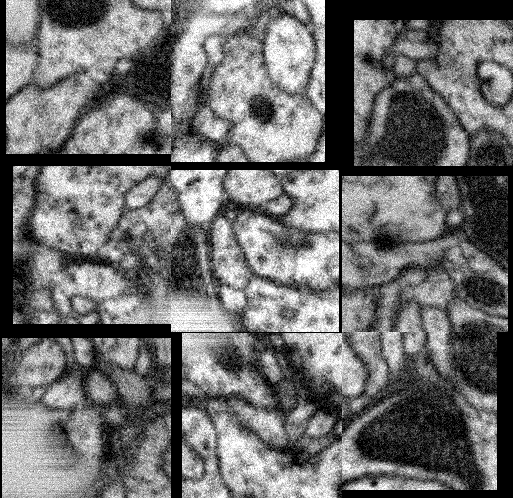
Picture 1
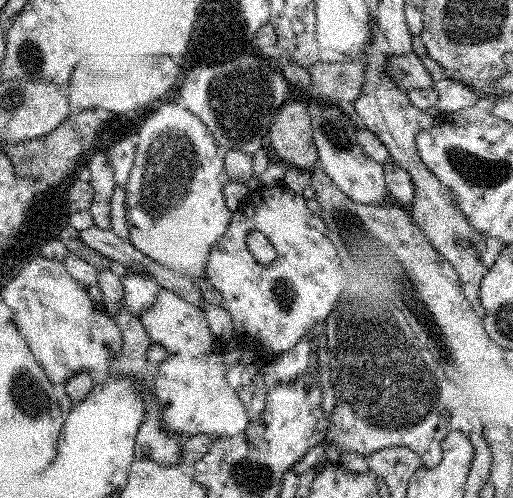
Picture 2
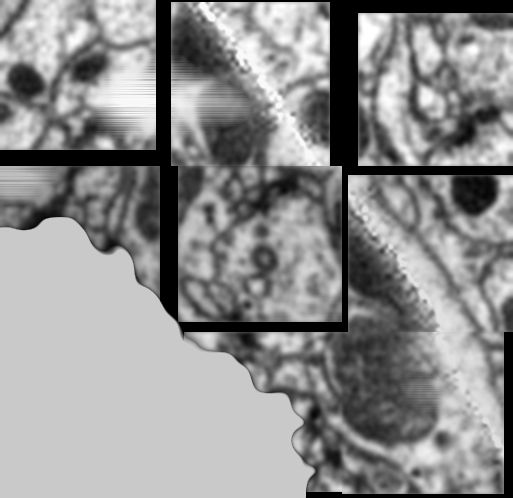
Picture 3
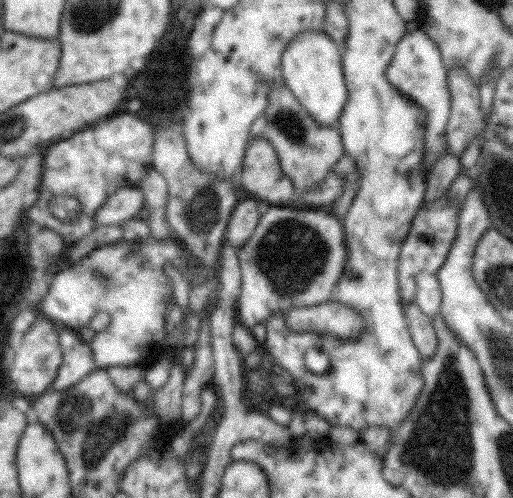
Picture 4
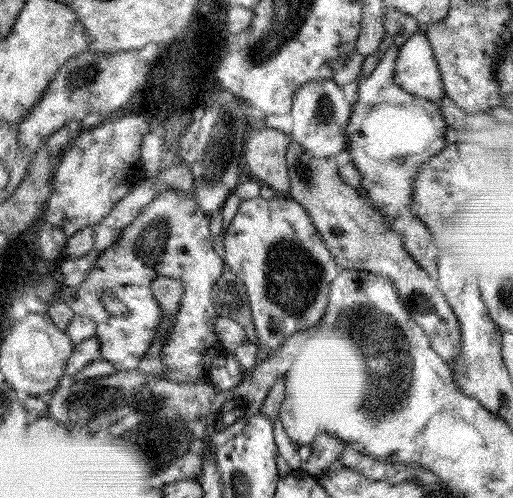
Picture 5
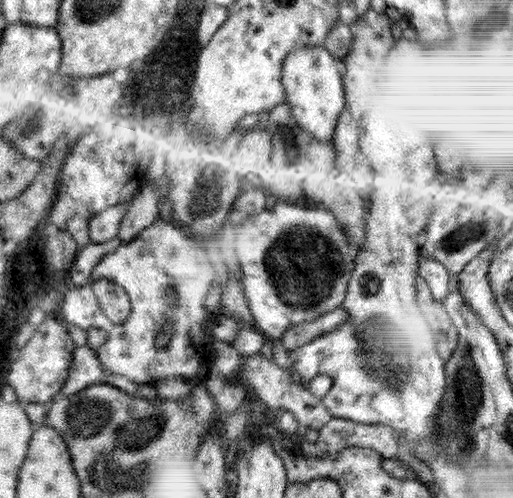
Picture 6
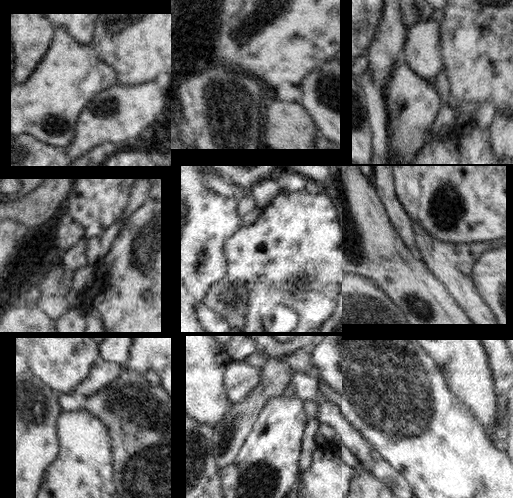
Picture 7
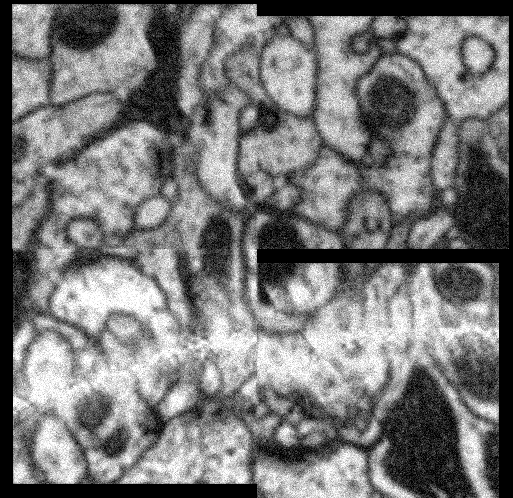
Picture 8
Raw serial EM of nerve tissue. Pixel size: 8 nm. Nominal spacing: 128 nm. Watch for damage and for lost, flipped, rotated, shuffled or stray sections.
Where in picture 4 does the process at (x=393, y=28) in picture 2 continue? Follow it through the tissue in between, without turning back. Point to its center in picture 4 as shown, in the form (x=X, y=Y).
(x=418, y=70)

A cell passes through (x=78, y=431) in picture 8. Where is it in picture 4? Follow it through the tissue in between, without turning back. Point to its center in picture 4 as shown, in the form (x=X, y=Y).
(x=99, y=434)

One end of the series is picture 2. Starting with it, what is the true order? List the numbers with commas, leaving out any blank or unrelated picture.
2, 3, 7, 5, 6, 4, 8, 1

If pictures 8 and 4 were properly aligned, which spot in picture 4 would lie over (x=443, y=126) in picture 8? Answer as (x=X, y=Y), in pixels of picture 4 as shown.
(x=456, y=106)

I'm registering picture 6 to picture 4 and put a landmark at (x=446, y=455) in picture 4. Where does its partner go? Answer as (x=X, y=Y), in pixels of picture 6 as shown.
(x=456, y=447)

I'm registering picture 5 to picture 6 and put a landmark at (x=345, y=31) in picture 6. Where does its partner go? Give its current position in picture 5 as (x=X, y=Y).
(x=347, y=49)

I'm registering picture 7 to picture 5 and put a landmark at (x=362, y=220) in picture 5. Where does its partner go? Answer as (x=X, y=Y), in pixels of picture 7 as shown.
(x=365, y=215)

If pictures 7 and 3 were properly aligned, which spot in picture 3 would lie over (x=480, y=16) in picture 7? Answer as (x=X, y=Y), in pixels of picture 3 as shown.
(x=481, y=35)

